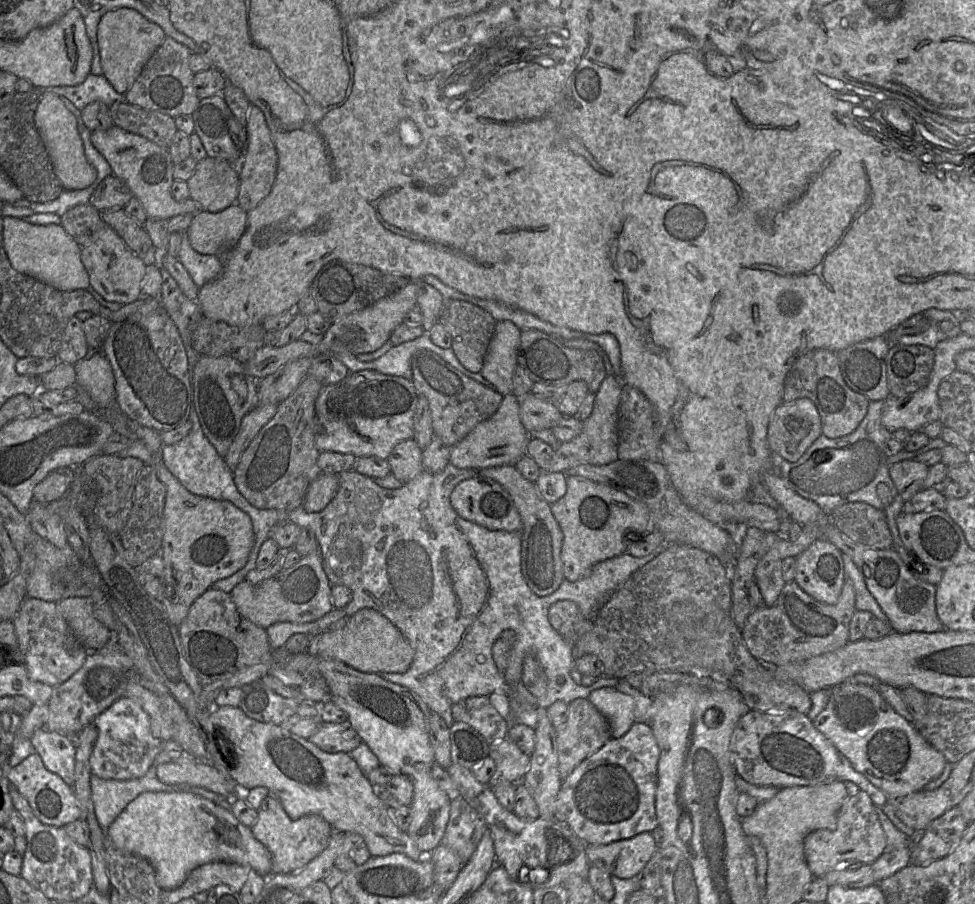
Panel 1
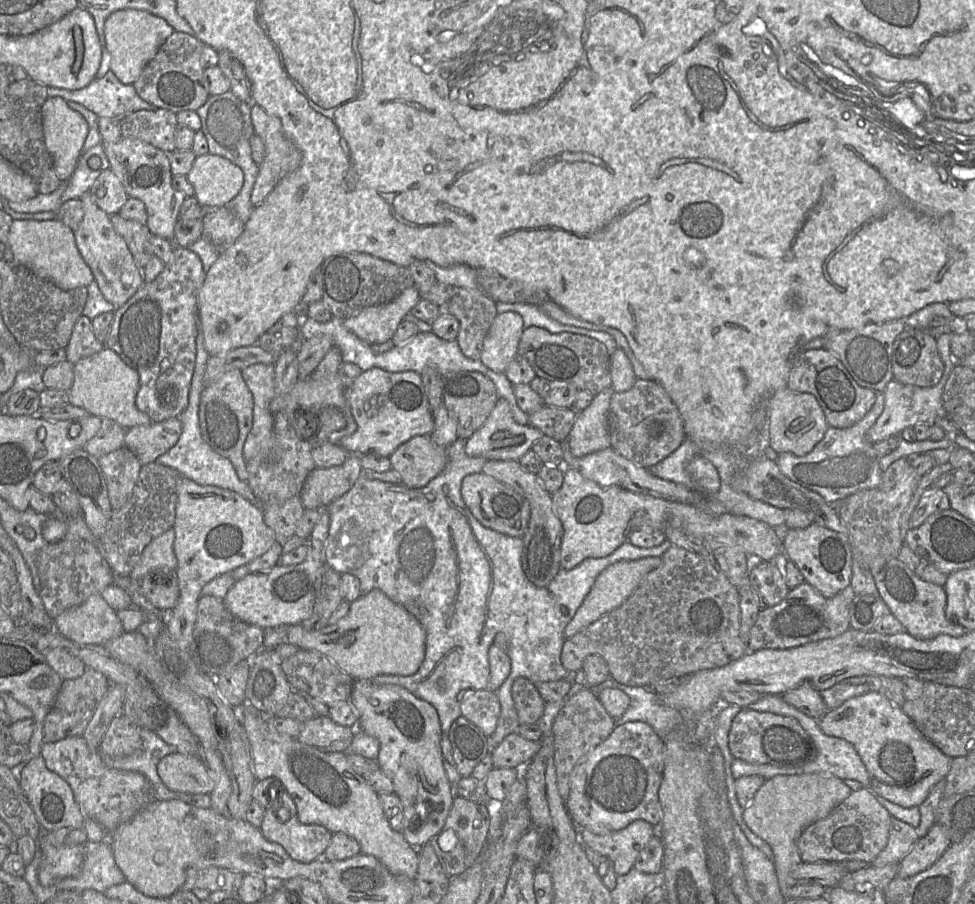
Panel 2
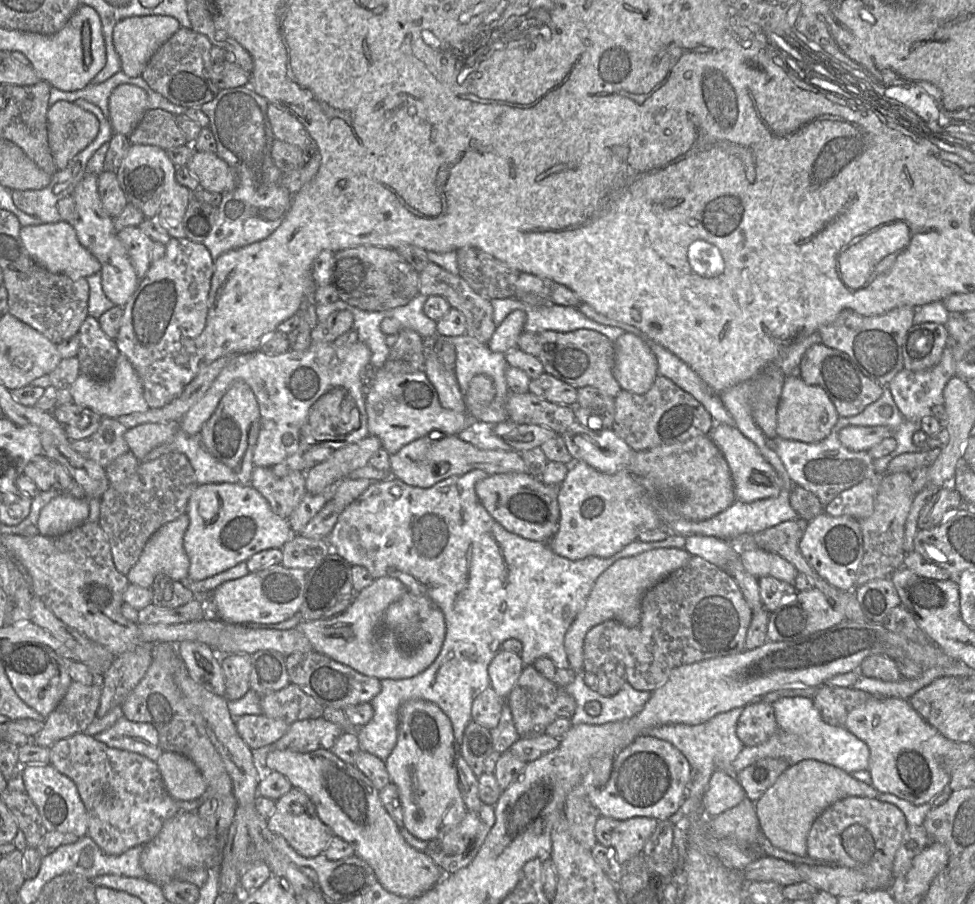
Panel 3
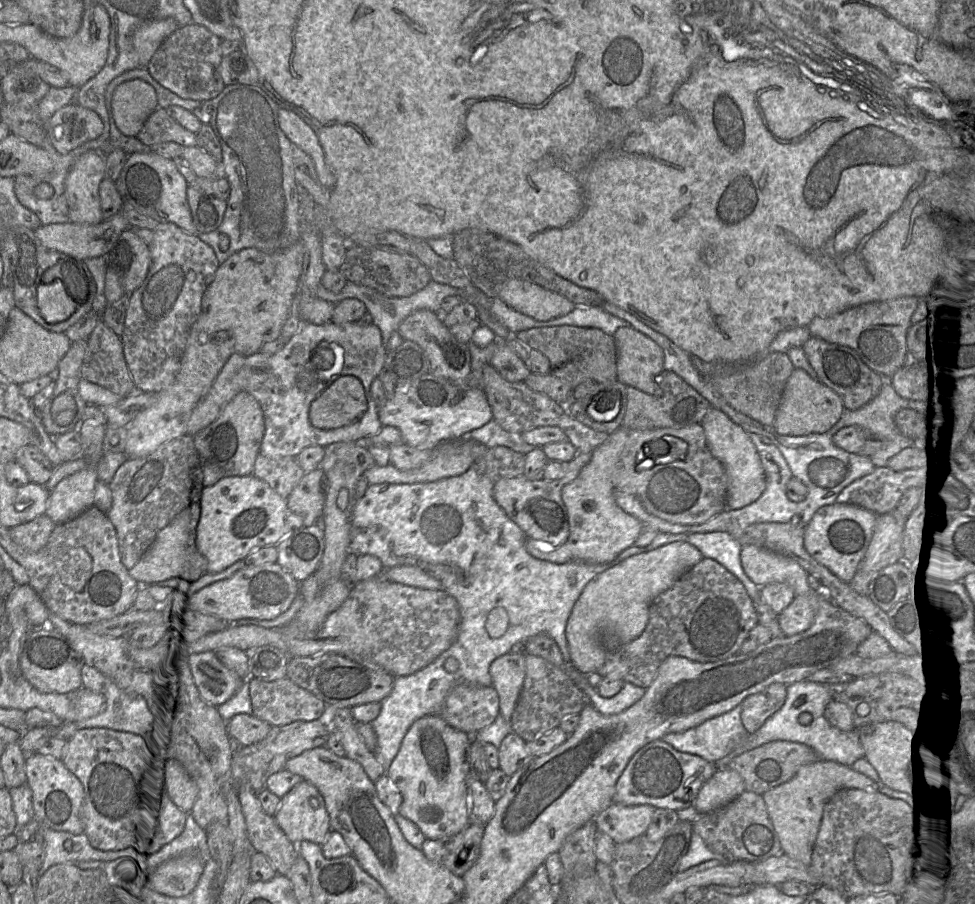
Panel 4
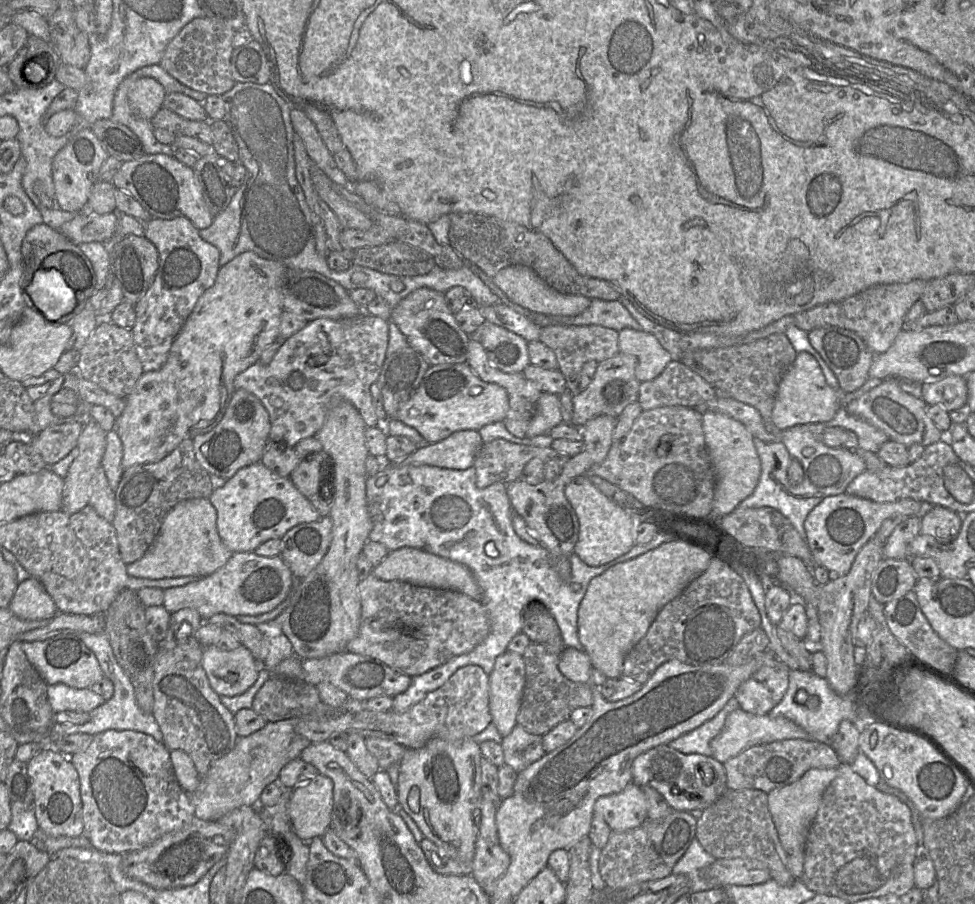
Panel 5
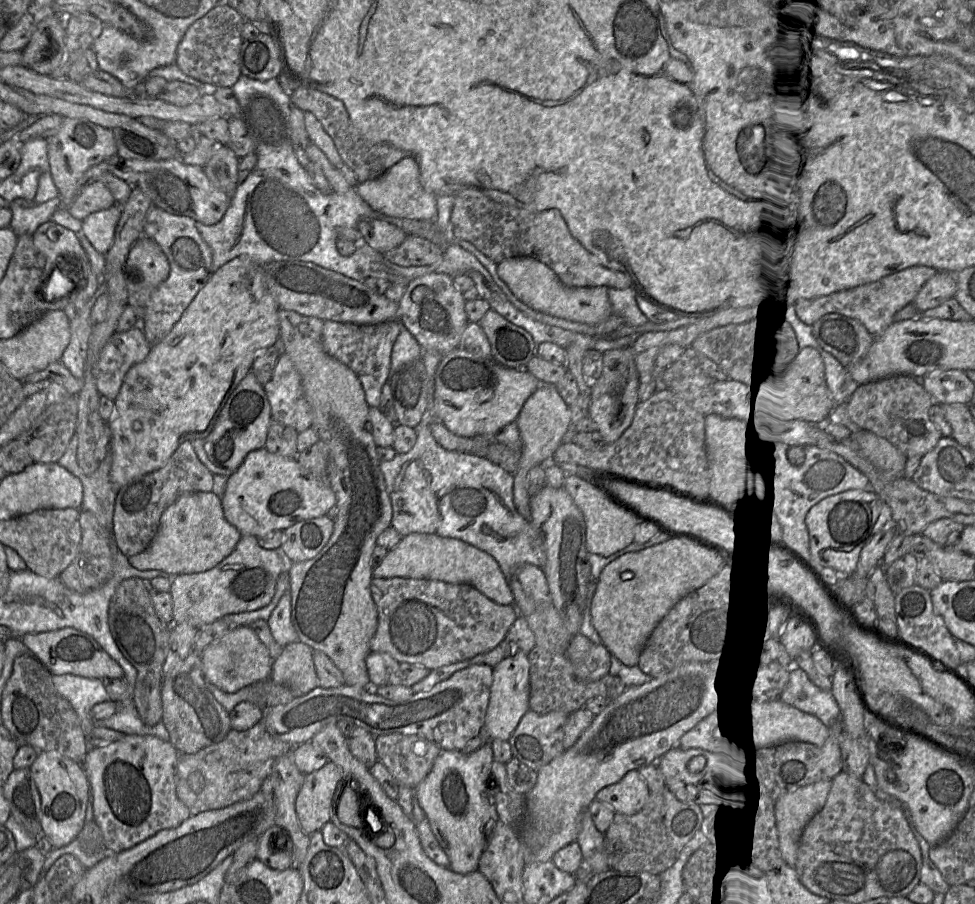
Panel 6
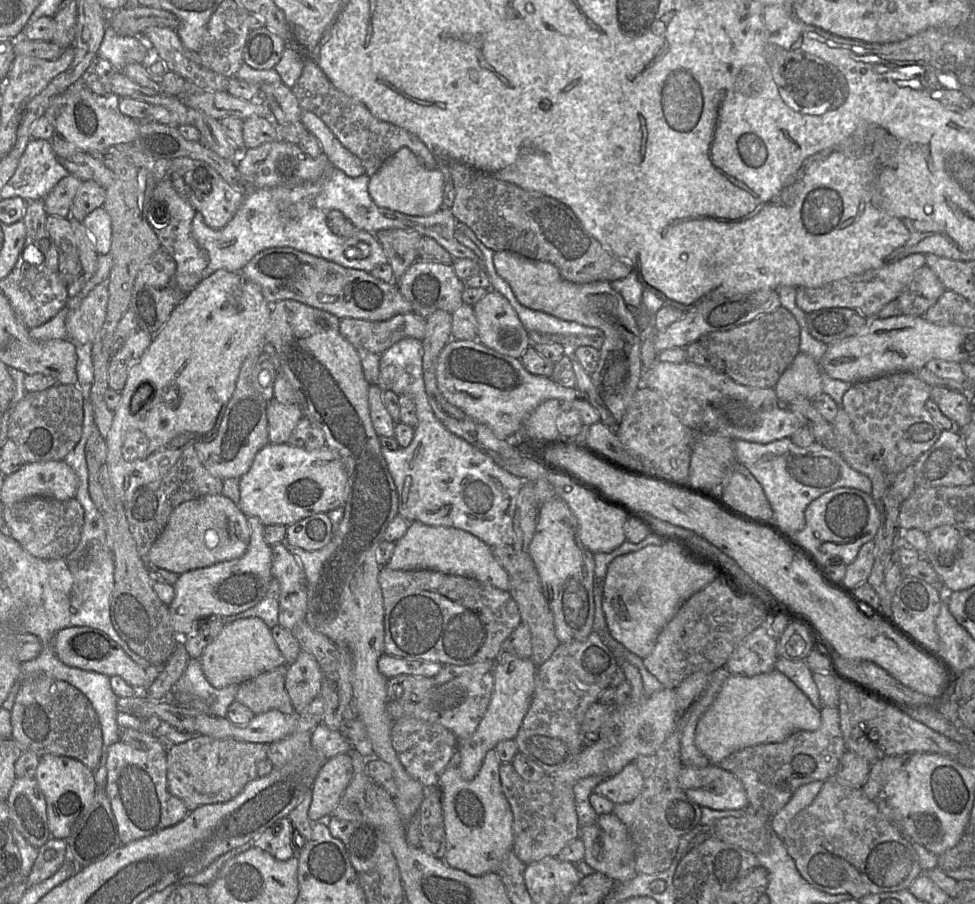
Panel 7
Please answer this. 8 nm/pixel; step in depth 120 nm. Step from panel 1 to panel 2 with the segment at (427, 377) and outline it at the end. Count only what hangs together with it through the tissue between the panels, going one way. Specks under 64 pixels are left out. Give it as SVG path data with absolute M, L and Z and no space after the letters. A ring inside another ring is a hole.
M449 372L442 376L442 402L457 422L457 437L468 439L487 420L499 396L494 383L480 372Z

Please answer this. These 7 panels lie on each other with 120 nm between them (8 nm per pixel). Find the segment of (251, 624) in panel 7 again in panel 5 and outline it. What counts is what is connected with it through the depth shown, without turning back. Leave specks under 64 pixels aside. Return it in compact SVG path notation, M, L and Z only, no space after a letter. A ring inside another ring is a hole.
M243 645L230 651L221 651L216 646L206 647L201 662L210 686L219 696L243 694L255 683L261 669Z

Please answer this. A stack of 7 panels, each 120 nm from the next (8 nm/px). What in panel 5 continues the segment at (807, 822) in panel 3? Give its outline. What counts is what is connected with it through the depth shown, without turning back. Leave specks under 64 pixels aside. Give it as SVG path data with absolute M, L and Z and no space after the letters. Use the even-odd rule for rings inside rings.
M813 768L799 780L768 793L768 806L776 827L781 846L787 858L787 865L796 879L801 879L804 872L806 838L818 812L826 788L837 777L837 769Z

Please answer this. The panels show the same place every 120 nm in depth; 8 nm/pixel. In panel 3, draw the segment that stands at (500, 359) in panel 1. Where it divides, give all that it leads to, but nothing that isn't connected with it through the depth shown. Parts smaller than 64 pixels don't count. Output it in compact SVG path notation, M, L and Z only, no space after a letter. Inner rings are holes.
M521 310L511 312L503 322L496 327L494 334L487 343L492 352L505 354L518 345L520 335L523 333L523 326L526 321L526 313Z

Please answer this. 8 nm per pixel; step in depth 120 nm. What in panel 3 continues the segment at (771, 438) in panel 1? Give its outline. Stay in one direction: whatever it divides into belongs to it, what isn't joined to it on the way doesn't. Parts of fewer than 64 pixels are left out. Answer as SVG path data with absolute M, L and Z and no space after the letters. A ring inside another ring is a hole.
M786 377L777 411L778 437L803 443L817 443L828 437L839 418L834 404L821 387L807 385L800 377Z

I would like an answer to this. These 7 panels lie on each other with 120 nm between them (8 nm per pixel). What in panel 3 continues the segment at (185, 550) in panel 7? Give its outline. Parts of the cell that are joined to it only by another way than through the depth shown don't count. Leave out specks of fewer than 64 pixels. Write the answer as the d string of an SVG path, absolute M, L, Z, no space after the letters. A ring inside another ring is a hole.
M186 512L162 525L147 541L137 562L127 573L129 583L143 588L151 588L160 577L173 581L187 578L190 562L183 547L183 536L188 526L189 516Z

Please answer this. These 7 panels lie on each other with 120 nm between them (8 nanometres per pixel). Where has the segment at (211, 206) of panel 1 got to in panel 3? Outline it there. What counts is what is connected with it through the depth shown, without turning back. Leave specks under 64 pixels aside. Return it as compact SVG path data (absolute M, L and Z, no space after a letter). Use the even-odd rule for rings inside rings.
M194 150L187 167L205 191L224 194L237 186L235 171L216 153Z

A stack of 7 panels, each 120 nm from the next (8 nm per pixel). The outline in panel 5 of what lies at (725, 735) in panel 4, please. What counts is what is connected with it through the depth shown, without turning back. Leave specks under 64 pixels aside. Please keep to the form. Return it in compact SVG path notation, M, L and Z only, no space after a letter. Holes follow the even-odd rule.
M735 697L731 698L725 707L710 721L695 730L673 740L669 746L683 754L700 754L712 757L712 740L721 732L727 717L740 708Z

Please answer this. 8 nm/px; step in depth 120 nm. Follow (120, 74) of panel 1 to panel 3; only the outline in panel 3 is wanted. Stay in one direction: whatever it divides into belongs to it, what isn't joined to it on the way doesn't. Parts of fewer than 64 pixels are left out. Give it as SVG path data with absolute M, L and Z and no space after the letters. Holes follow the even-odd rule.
M135 16L120 20L113 29L113 44L121 60L121 71L129 77L141 76L154 53L180 28L178 20L170 16Z

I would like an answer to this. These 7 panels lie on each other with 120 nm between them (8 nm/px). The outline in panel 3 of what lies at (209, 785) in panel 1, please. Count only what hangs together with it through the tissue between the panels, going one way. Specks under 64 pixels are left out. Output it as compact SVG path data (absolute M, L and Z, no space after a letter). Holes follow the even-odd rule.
M163 752L157 760L165 788L176 801L201 800L208 789L207 782L196 764L188 757Z

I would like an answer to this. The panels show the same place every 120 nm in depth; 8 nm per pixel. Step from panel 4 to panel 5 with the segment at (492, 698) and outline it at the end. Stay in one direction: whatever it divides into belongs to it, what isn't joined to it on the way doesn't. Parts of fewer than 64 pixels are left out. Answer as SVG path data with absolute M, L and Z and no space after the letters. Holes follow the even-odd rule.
M476 665L459 668L439 689L403 713L392 710L375 712L366 708L365 702L352 698L339 707L319 703L310 713L298 717L296 732L311 743L328 741L333 733L357 733L364 738L387 739L406 749L422 748L432 738L460 742L473 738L492 723L489 709L489 675Z

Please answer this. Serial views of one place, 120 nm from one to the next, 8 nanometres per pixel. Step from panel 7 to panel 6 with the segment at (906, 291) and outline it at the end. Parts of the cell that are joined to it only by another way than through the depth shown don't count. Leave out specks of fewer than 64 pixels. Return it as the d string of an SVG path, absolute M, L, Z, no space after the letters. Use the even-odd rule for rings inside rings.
M937 271L920 289L914 304L919 313L938 307L954 297L957 283L953 275L947 271Z

